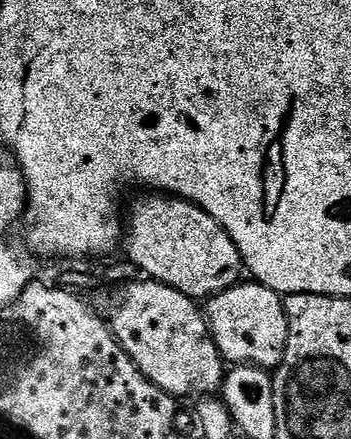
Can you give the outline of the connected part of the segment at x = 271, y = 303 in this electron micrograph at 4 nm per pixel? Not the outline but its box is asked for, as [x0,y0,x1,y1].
[206,281,288,369]

